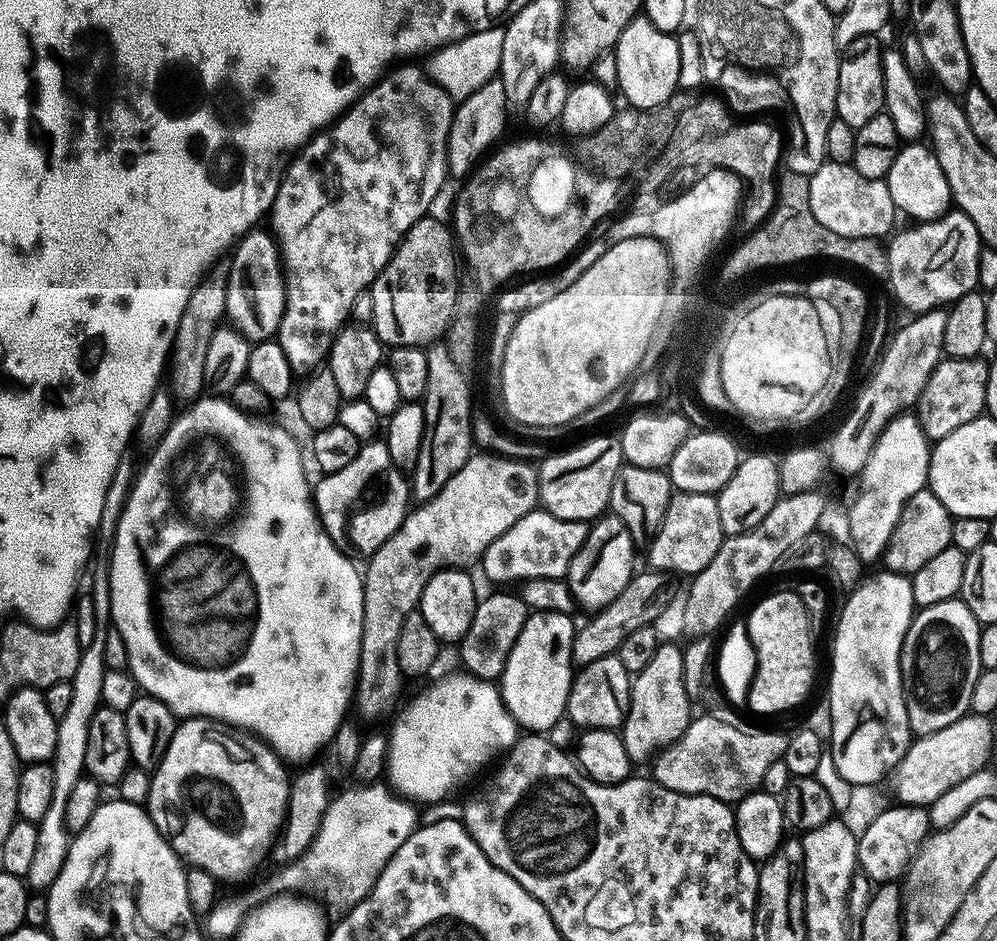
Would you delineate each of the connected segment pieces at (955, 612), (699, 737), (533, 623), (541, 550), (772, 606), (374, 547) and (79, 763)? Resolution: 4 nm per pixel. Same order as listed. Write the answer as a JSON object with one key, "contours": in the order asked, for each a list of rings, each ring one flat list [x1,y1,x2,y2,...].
{"contours":[[[959,598,938,602,929,608,920,608,913,615,912,624,908,627,900,651,900,673,908,721,917,737,934,734,942,730,942,726,950,726,969,715,974,698,974,684,978,682,978,674,981,670,978,658,978,638,981,627,980,621,974,618,974,614]],[[699,716,689,723,682,738,659,753,651,765,651,775,656,783,675,792,739,802,763,785,770,762,783,757,788,736,780,732,743,732,728,720]],[[533,611,508,652,506,666,498,677,498,687,504,707,521,729,544,734,565,715,574,679,572,640,577,625,572,624,572,618,567,612]],[[543,510,527,512,484,551,484,572,492,580,524,580,533,576,564,580,570,562,586,542,589,527,586,520,563,520]],[[795,591,776,592,753,606,746,623,756,647,756,677,748,691,747,707,764,716,798,707,807,698,816,676,816,648,806,606,802,606]],[[368,442,361,447,360,453,350,462,350,466,342,466,342,470,321,475,320,481,314,484,314,507,324,526,324,533,338,545,343,552,353,557,367,558,373,556,402,526,405,516,410,511,410,484,403,476,401,469,390,458,388,445,384,442]],[[88,692,88,700,84,700,84,712,80,712,80,708,76,708,76,700,71,700,70,706,66,709,66,718,59,720,56,725,58,742,50,761,54,770,54,798,50,800,50,810,46,810,46,818,42,818,36,824,38,847,26,877,29,889,47,890,51,888,66,862,70,843,70,833,64,826,66,798,70,798,70,790,74,790,76,783,85,775,86,738,90,734,90,718,94,718,96,709,101,707,101,704,99,696,92,696,92,692]]]}

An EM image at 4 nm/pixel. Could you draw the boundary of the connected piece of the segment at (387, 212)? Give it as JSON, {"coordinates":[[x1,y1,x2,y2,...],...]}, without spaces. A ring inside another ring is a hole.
{"coordinates":[[412,66,393,67,387,75,377,80,343,116,331,126,317,132,303,148,299,149,294,156,296,161,289,168,287,165,283,169,280,189,276,191,276,200,272,203,270,221,272,220,271,231,274,233,274,240,280,250,284,278,284,316,280,319,278,343,282,346,286,354,286,362,290,362,293,373,311,374,325,363,336,333,345,327,346,321,352,315,354,298,358,298,358,294,371,289,372,283,376,281,376,275,384,269,386,262,392,257,393,250,404,237,404,233,410,230,410,226,414,226,414,222,429,215,431,208,428,207,435,202,440,187,443,186,444,180,446,181,448,131,452,125,454,101,451,96,447,96,441,88,428,79,423,67,408,67]]}

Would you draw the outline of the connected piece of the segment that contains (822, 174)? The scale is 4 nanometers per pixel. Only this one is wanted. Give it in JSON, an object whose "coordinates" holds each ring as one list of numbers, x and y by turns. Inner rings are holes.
{"coordinates":[[825,162,808,177,808,185,810,210,814,210,814,218,818,218,826,230,834,230,834,234,842,234,846,238,884,238,897,227,898,209,887,183,862,178,851,164]]}

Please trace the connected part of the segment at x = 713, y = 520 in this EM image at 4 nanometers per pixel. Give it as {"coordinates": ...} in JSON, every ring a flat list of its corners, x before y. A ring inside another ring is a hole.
{"coordinates":[[676,492,668,504,666,518,647,545,648,560,653,569,674,574,688,572,695,574,705,568,718,554,726,539,722,530,722,518,718,518,718,502,710,492]]}

